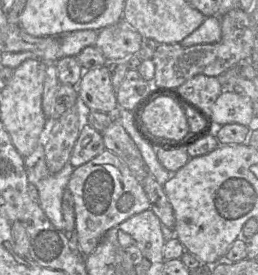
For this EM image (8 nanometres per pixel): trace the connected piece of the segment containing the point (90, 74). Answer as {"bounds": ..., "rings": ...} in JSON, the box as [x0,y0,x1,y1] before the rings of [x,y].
{"bounds":[76,65,118,114],"rings":[[[107,65],[85,70],[76,87],[79,98],[87,110],[106,114],[114,114],[118,110]]]}

